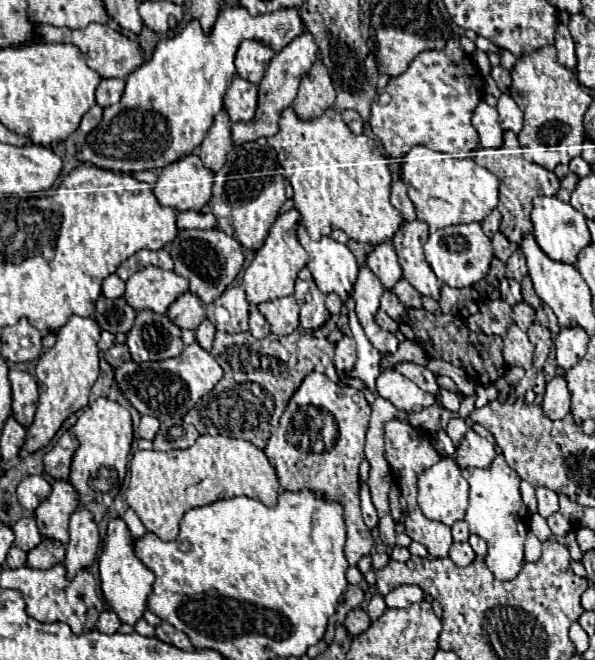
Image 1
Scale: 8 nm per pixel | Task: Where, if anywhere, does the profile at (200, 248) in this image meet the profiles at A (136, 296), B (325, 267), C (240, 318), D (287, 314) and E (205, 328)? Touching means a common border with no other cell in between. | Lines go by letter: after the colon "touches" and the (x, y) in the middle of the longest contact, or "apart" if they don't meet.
A: touches (183, 277)
B: apart
C: touches (218, 297)
D: apart
E: apart

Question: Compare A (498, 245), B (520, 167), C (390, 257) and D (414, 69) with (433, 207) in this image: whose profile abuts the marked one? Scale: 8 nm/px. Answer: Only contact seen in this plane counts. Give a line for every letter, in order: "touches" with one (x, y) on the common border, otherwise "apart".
A: apart
B: touches (495, 175)
C: apart
D: touches (427, 147)

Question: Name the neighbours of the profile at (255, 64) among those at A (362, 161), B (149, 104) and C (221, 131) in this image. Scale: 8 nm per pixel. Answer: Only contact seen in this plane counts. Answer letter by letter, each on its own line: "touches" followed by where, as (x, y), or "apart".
A: apart
B: touches (254, 40)
C: apart

